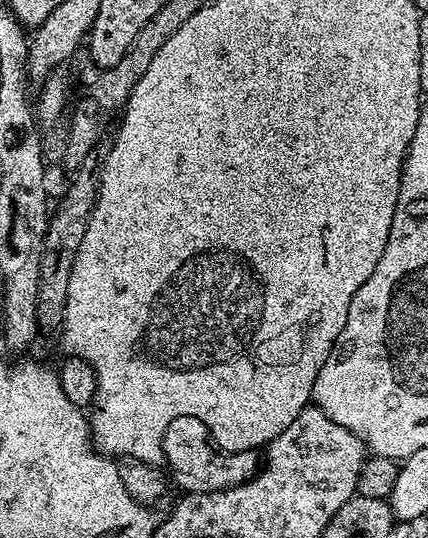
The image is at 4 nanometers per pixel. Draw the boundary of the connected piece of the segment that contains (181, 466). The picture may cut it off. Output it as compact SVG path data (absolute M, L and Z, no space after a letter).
M192 416L173 418L173 422L169 422L169 430L165 430L165 438L163 439L163 458L169 472L169 467L171 467L172 473L170 472L170 475L173 480L173 475L175 475L176 482L183 487L182 491L187 494L192 492L216 492L217 490L225 490L243 484L246 480L250 480L261 467L261 456L256 449L250 448L244 452L224 452L220 450L209 439L208 429L201 422L201 418L193 418Z

